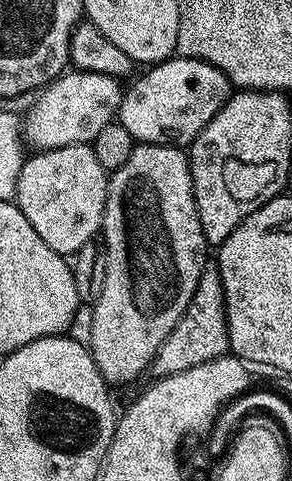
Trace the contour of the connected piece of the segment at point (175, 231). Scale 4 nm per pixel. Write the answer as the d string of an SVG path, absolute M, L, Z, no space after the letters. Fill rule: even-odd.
M138 143L132 157L109 176L106 212L102 218L101 238L106 245L104 289L92 304L90 315L90 356L96 361L107 384L130 383L154 362L160 345L180 321L200 273L208 265L208 244L194 200L194 186L187 152L165 143Z

